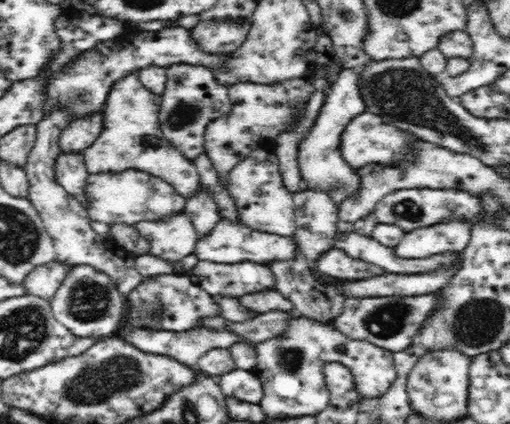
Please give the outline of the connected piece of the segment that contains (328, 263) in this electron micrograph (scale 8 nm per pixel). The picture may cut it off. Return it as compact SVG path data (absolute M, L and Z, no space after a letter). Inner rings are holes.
M336 248L316 258L314 268L322 274L348 281L366 280L386 273L384 269L370 262L352 258Z

